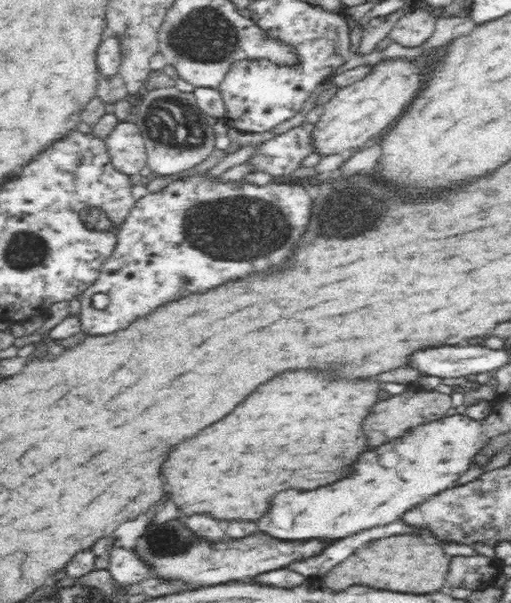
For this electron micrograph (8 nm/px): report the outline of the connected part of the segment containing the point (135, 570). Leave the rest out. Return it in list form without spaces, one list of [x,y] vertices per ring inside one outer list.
[[[113,547],[107,558],[107,571],[111,578],[123,586],[149,578],[148,568],[137,558],[132,549]]]

